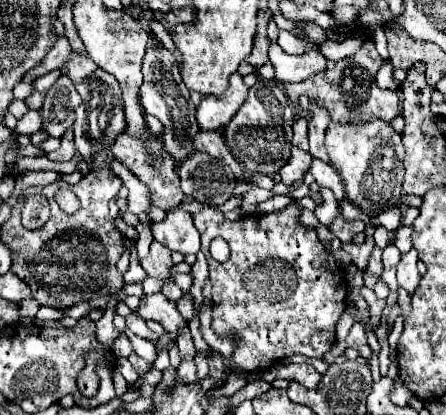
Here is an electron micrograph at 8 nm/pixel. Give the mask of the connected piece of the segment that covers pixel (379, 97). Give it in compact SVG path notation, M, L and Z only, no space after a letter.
M367 31L361 35L363 35L363 43L361 43L359 51L355 51L353 55L349 55L341 61L327 59L325 71L315 73L301 83L283 83L285 95L296 108L299 97L307 95L309 99L313 99L313 103L323 103L323 107L327 107L327 111L331 113L331 119L341 121L341 123L349 123L349 121L359 123L359 121L367 121L367 119L383 119L389 123L395 115L401 113L399 91L381 89L375 81L375 75L377 75L379 67L383 65L383 59L379 57L379 53L375 49L373 37L369 37Z

